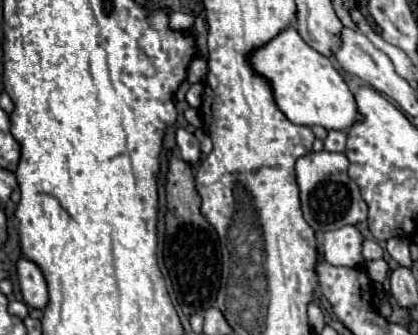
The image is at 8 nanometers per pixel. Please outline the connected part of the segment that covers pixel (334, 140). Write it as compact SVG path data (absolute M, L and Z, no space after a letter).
M329 131L325 139L325 151L345 151L347 133L345 131Z

